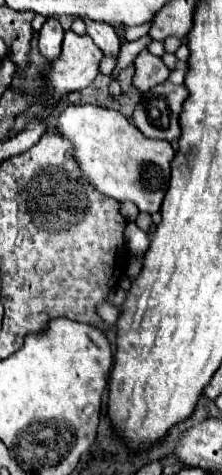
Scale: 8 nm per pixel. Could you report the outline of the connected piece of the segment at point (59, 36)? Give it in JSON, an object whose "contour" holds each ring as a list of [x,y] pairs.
{"contour":[[[47,19],[45,25],[39,31],[39,53],[51,63],[61,55],[61,41],[63,41],[63,29],[57,19]]]}

